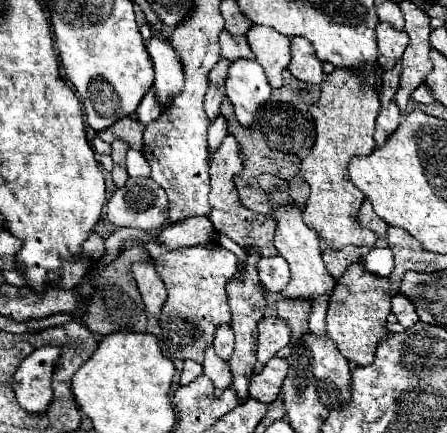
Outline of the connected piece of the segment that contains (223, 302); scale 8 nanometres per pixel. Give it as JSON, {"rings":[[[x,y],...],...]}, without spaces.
{"rings":[[[148,242],[146,248],[152,252],[156,272],[168,290],[168,300],[166,300],[166,304],[162,308],[162,316],[160,316],[160,328],[162,328],[160,348],[164,354],[168,354],[172,358],[180,358],[180,360],[190,358],[194,362],[202,362],[204,350],[208,346],[212,346],[216,328],[232,322],[226,286],[230,282],[230,276],[236,274],[236,256],[232,252],[220,248],[220,246],[190,246],[190,248],[180,248],[178,252],[166,252],[162,246]]]}

